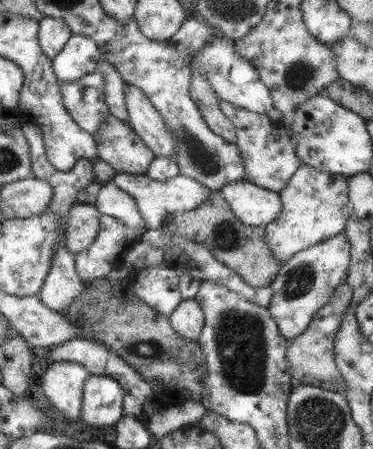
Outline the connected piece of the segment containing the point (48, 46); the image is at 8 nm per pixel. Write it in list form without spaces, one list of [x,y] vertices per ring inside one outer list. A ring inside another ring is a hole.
[[[43,16],[37,34],[42,51],[52,60],[64,49],[73,33],[64,20]]]

